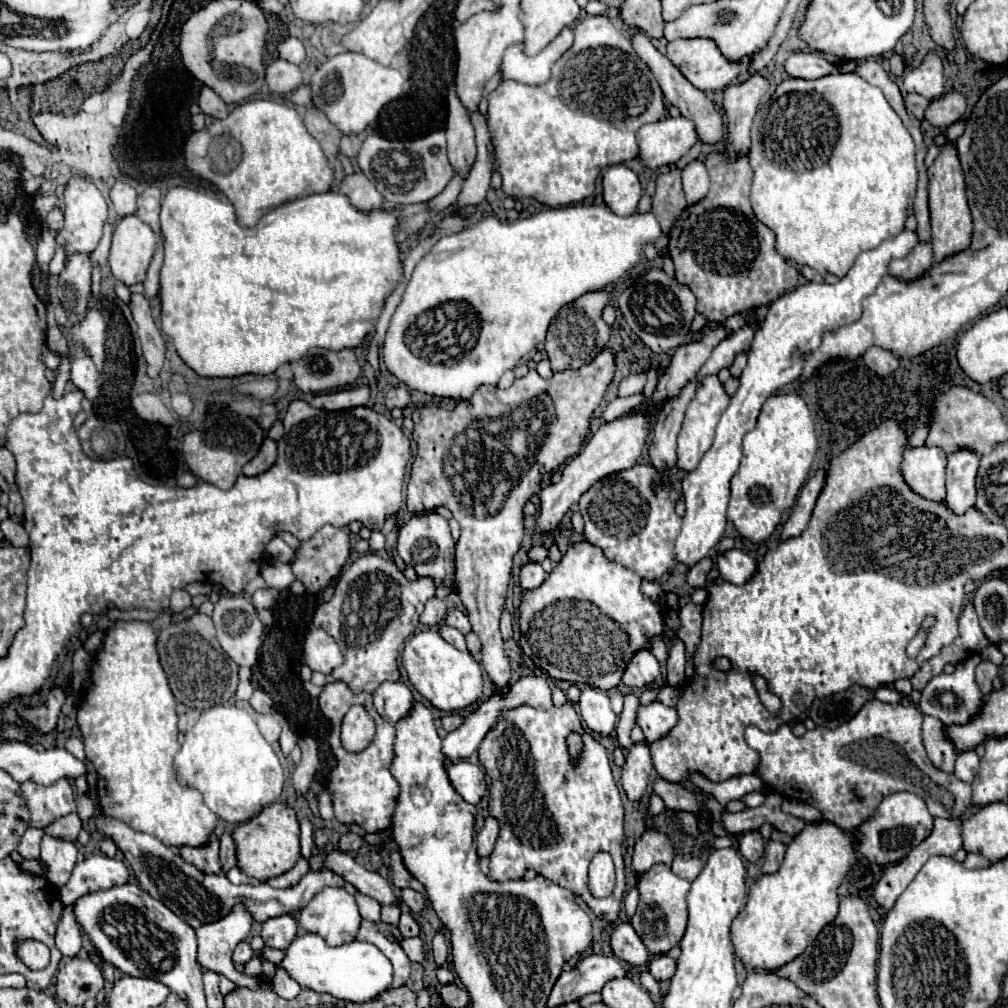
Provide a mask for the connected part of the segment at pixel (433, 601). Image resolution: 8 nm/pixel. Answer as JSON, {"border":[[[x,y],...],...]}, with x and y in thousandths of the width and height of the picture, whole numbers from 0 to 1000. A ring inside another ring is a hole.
{"border":[[[427,593],[417,611],[417,617],[423,621],[437,621],[440,613],[442,613],[442,599],[435,593]]]}

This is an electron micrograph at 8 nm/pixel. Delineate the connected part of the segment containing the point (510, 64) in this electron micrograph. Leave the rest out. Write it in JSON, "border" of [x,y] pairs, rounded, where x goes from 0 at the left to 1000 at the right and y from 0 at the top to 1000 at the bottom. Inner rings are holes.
{"border":[[[560,28],[538,52],[524,56],[520,44],[508,44],[498,60],[498,79],[512,79],[526,85],[536,85],[546,77],[548,63],[567,46],[567,30]]]}

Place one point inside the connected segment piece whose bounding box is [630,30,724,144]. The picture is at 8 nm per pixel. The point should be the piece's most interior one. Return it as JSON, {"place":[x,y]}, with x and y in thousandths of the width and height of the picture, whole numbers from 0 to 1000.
{"place":[687,101]}

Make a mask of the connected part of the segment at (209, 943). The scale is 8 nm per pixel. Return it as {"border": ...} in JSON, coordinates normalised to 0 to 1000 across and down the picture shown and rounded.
{"border":[[[234,897],[234,901],[230,901],[230,905],[226,909],[222,909],[220,913],[212,915],[212,917],[202,917],[194,923],[194,931],[196,931],[196,956],[204,962],[212,962],[224,970],[228,970],[234,978],[246,978],[246,980],[254,980],[254,976],[258,976],[258,970],[250,970],[250,968],[242,968],[236,966],[236,962],[230,956],[230,942],[234,940],[236,935],[240,935],[244,931],[244,927],[248,925],[250,919],[250,909],[244,905],[244,901],[240,897]]]}

